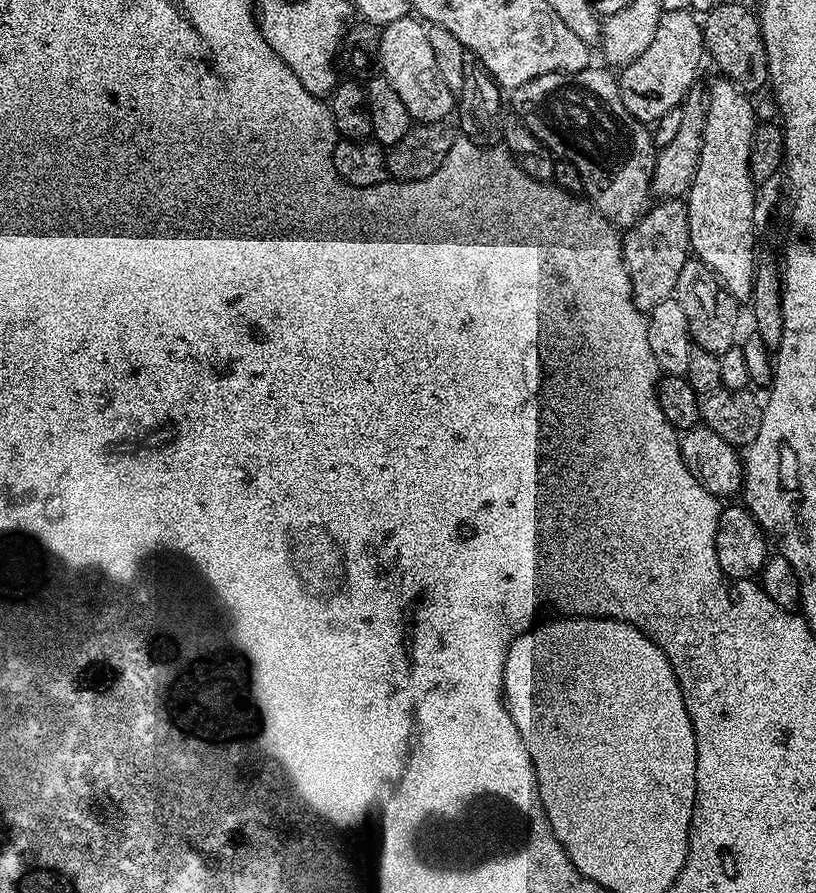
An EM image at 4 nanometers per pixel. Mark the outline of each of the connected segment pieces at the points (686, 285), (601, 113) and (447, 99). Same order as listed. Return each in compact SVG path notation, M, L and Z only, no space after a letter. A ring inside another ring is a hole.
M690 258L678 274L674 299L686 314L688 332L695 347L715 356L726 354L726 350L737 347L736 323L740 320L741 305L721 286L720 280L712 273L712 268L700 260Z
M589 66L583 68L581 72L551 72L550 74L542 74L538 78L534 78L530 82L526 82L522 86L511 89L510 96L512 96L512 104L510 100L510 108L512 108L517 117L523 120L524 127L528 131L534 134L534 138L538 138L540 143L552 153L553 157L556 158L567 158L572 161L574 166L578 170L578 174L581 175L581 180L584 183L583 195L593 204L594 207L600 213L602 213L605 218L607 218L612 224L615 224L617 229L627 230L632 227L632 225L637 224L648 211L650 207L650 201L653 199L654 193L652 190L652 175L654 174L654 168L656 166L656 153L658 151L658 144L652 141L652 136L650 133L649 125L644 124L640 120L635 120L630 114L630 110L626 110L626 102L622 102L622 94L620 93L620 82L619 79L607 67L599 66L600 68L595 68L595 66Z
M409 14L398 18L398 22L390 22L383 25L378 45L379 52L379 71L390 82L390 86L394 86L394 90L398 93L398 98L402 98L404 103L404 111L409 112L412 118L438 124L447 121L449 119L447 116L451 112L453 115L454 109L458 104L457 97L446 86L446 82L442 82L442 78L438 74L438 66L434 62L434 49L430 47L428 28L419 19Z

